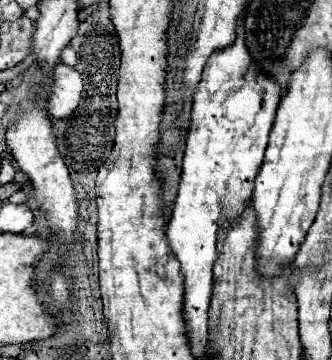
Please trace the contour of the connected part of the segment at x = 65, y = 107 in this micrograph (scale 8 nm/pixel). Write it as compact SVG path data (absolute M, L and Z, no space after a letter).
M59 63L53 71L53 87L47 97L51 117L53 119L69 117L79 105L81 93L83 93L83 81L79 71L75 71L75 67Z

